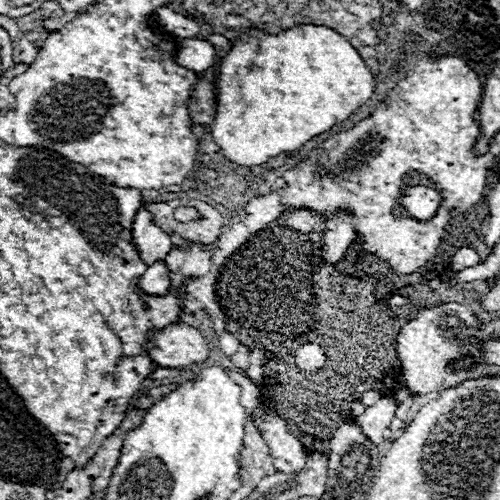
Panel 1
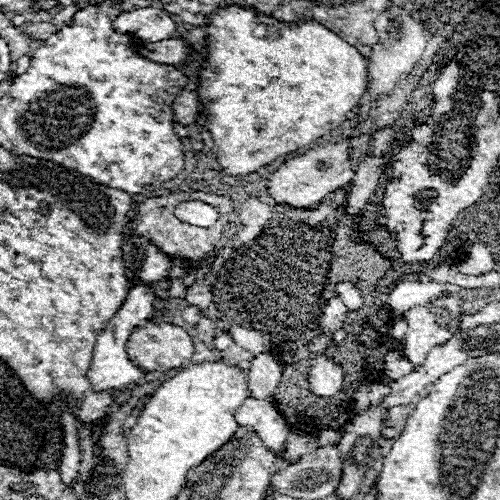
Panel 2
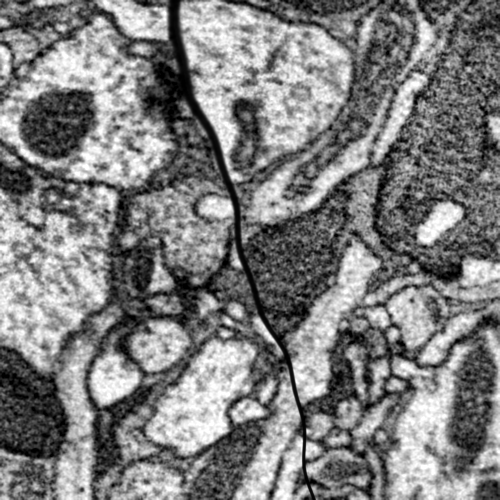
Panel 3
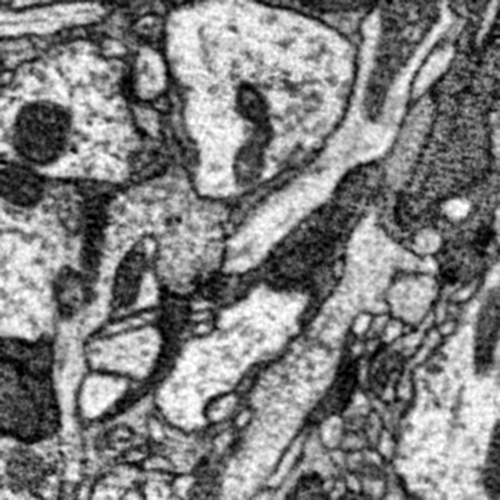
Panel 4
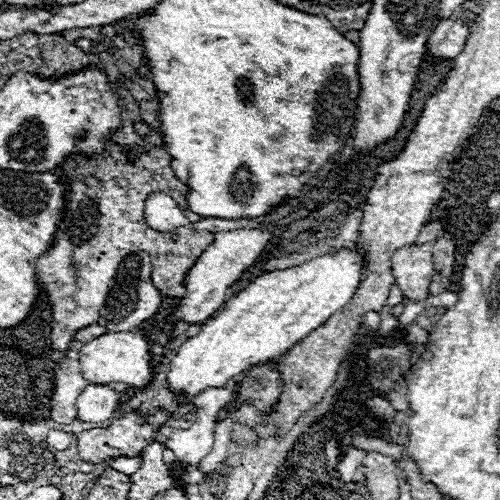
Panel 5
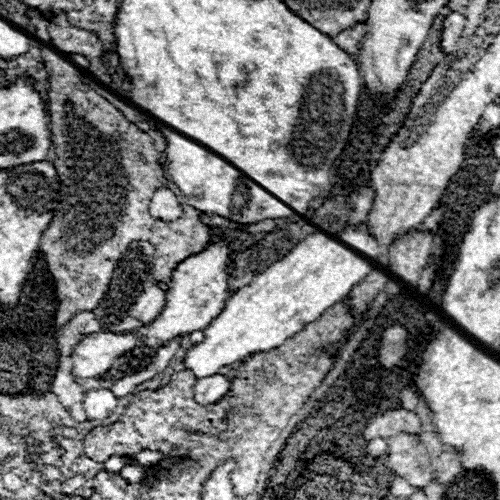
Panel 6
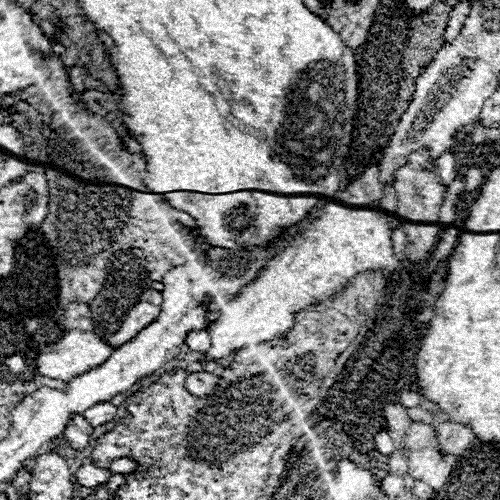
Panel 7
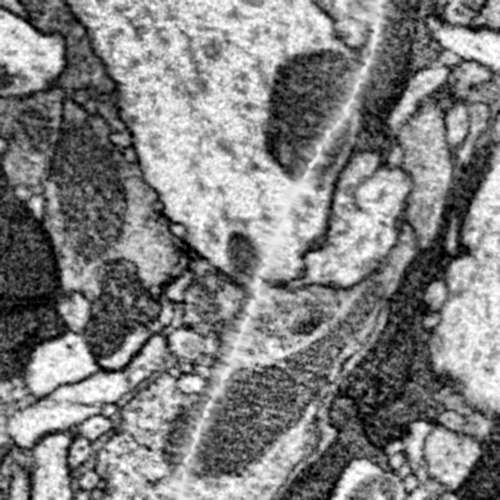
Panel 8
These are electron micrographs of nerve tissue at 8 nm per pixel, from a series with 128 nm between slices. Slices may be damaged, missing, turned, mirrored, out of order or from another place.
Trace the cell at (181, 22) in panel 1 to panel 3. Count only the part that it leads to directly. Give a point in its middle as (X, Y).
(152, 23)

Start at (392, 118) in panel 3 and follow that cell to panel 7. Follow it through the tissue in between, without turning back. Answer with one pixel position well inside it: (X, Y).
(461, 11)

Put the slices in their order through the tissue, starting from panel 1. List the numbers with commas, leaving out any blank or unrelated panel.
1, 2, 3, 4, 5, 6, 7, 8

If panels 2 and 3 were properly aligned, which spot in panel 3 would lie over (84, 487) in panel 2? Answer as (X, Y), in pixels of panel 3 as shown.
(90, 486)

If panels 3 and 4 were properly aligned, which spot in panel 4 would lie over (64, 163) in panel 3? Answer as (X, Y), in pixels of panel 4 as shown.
(58, 164)

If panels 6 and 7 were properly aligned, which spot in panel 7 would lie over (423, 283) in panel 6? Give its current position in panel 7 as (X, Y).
(433, 257)

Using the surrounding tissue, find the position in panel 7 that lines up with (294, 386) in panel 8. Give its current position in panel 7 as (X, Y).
(292, 380)

